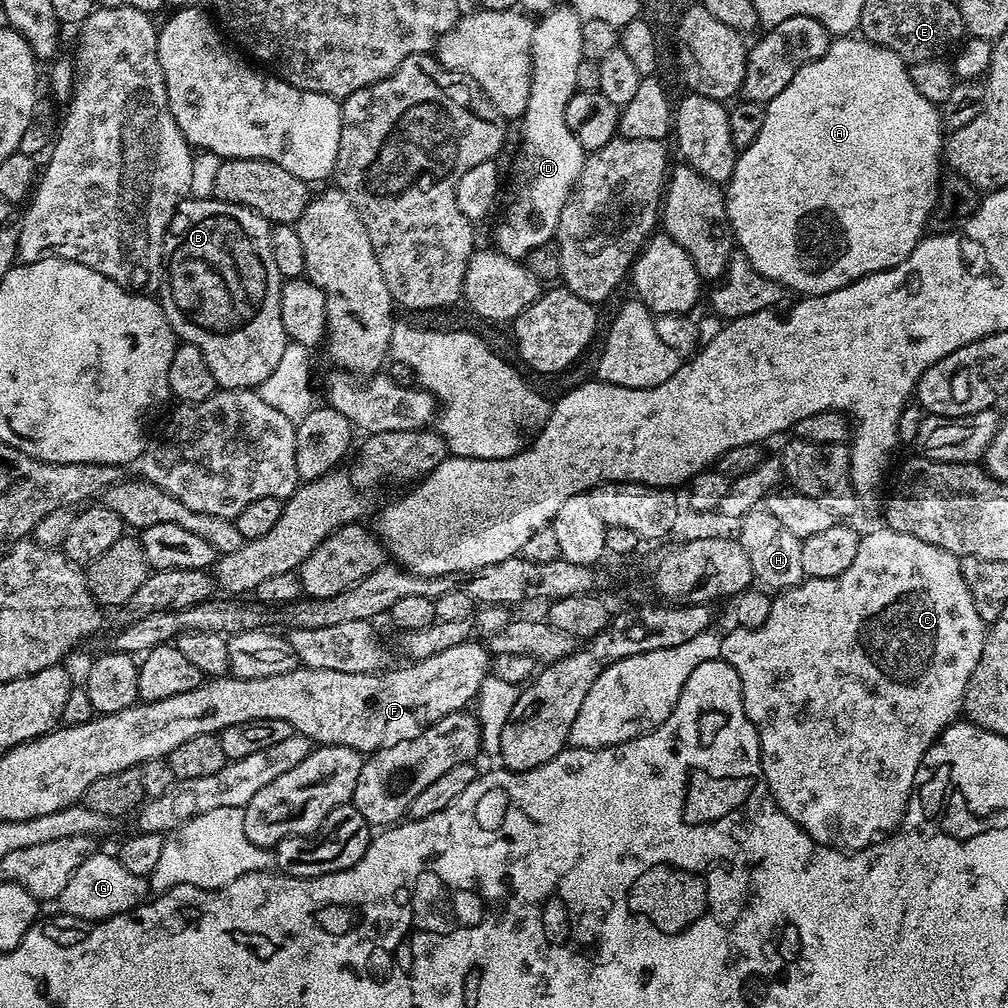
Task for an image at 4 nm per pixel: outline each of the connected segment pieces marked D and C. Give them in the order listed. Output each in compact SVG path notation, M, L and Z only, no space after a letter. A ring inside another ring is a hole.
M557 6L535 21L532 29L530 99L519 121L520 153L512 176L512 201L496 228L495 247L504 256L523 261L534 246L549 243L556 235L562 210L582 174L586 153L566 126L566 102L578 89L576 74L583 56L581 18L570 7Z
M887 526L879 527L861 535L858 554L854 554L854 562L846 566L842 575L805 578L798 586L783 589L772 596L770 615L762 626L733 627L733 632L723 633L720 642L719 659L725 660L738 674L746 718L750 718L760 739L760 765L772 800L811 840L848 852L861 852L863 848L882 843L903 824L908 799L916 786L918 766L926 750L930 750L932 743L948 729L948 725L957 723L964 706L966 686L974 674L974 666L978 666L986 635L985 622L978 618L974 598L970 598L970 590L966 590L958 557L938 546L930 546L930 542L922 542L922 538L902 534Z

